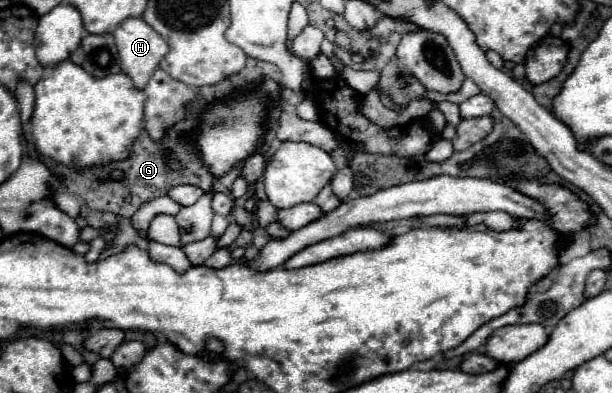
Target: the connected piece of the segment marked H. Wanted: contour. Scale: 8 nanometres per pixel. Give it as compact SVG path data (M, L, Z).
M127 18L113 32L121 58L121 68L131 76L135 88L145 88L155 68L169 52L169 44L143 20Z

